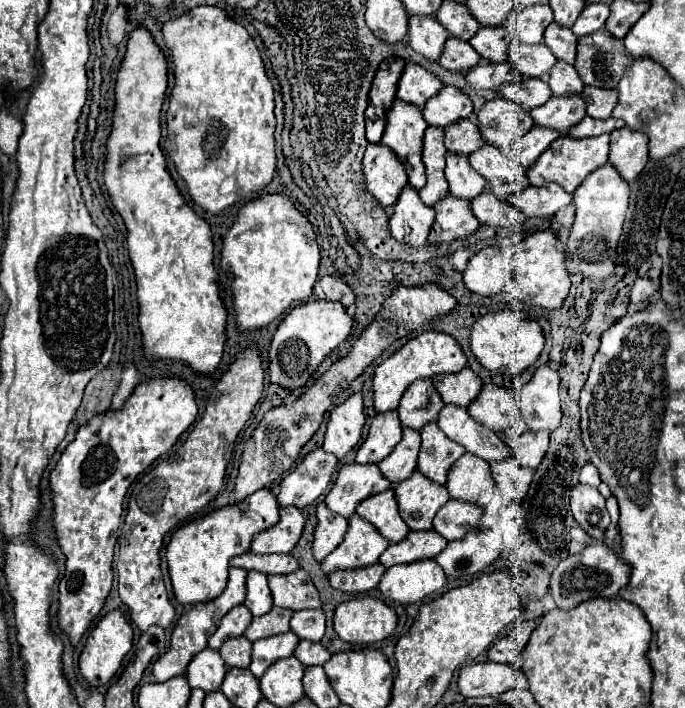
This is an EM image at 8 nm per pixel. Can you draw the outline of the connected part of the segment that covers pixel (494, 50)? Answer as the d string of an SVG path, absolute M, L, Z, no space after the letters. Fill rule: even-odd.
M482 26L474 38L470 40L472 48L488 62L504 62L508 56L508 42L512 40L512 34L506 30L506 26Z

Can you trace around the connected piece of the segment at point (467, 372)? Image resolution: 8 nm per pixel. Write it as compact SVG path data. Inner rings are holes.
M464 368L456 374L442 374L442 376L436 374L436 378L432 378L432 382L446 404L458 404L464 408L482 390L480 376L474 374L470 368Z

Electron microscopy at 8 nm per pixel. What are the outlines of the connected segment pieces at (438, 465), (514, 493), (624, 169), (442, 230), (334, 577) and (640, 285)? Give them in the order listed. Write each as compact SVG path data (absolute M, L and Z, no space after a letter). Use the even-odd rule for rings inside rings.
M428 422L422 428L422 448L418 456L418 470L432 478L438 484L446 484L446 476L450 466L464 454L466 450L452 442L442 430L438 430L436 422Z
M512 454L504 462L490 462L490 470L498 492L506 500L522 500L526 496L528 486L532 482L532 470L520 466L520 462L512 458Z
M624 126L610 134L610 162L626 182L642 172L648 162L648 136Z
M450 194L440 202L436 202L434 210L436 210L436 220L430 230L432 244L452 242L456 238L470 236L480 226L480 222L476 222L476 216L470 210L470 202L452 198Z
M378 562L376 566L364 566L364 570L336 570L336 574L328 574L328 580L336 590L360 594L376 588L384 572L386 568Z
M642 276L642 278L636 278L634 286L632 286L632 292L630 292L630 304L632 308L640 308L644 306L644 302L654 294L654 284L648 276Z

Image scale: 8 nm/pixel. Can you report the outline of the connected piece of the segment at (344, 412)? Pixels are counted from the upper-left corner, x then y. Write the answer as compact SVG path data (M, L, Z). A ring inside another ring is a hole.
M354 392L346 402L330 412L324 450L336 454L338 458L344 458L360 442L364 422L366 418L362 392Z

